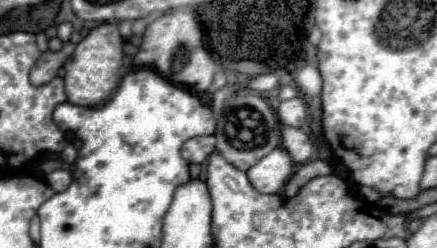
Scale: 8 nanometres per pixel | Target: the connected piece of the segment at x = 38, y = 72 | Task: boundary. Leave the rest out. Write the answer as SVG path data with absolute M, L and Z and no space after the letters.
M68 42L68 44L64 44L64 48L60 52L44 52L36 60L36 64L34 64L32 72L30 72L30 82L34 86L48 84L58 74L58 68L64 64L68 54L72 54L72 50L74 50L74 44Z

